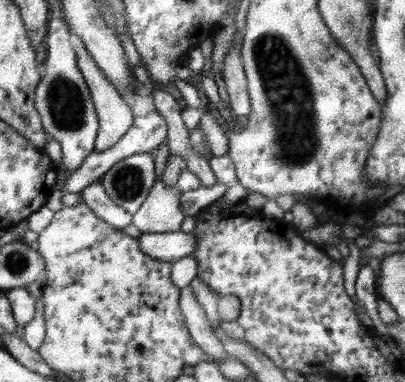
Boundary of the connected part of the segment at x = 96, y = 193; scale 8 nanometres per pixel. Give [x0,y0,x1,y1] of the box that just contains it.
[80,181,132,230]

